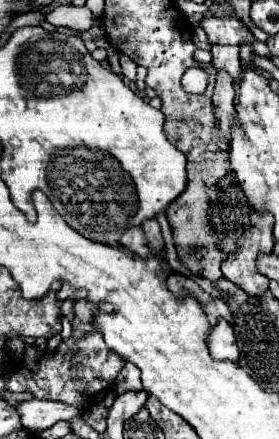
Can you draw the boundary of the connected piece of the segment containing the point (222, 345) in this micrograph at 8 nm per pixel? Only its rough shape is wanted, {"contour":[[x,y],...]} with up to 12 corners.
{"contour":[[224,319],[208,335],[214,359],[238,359],[232,325]]}

